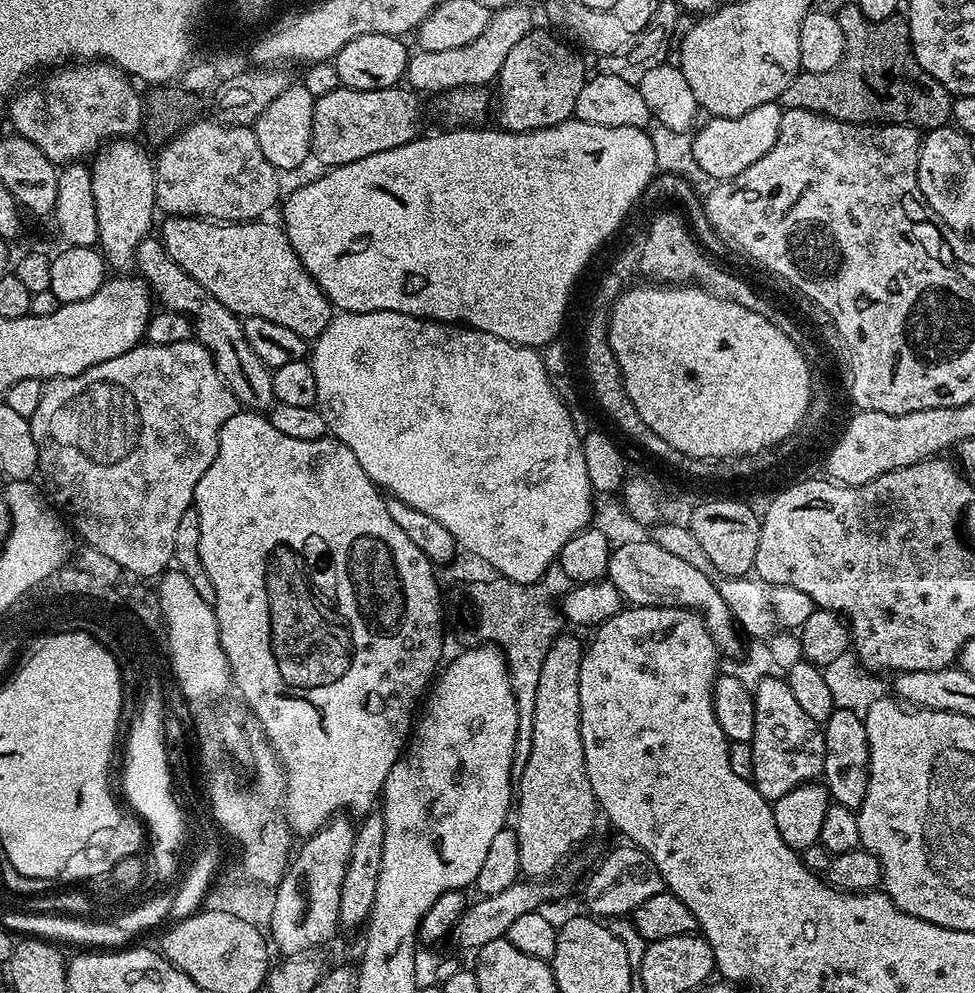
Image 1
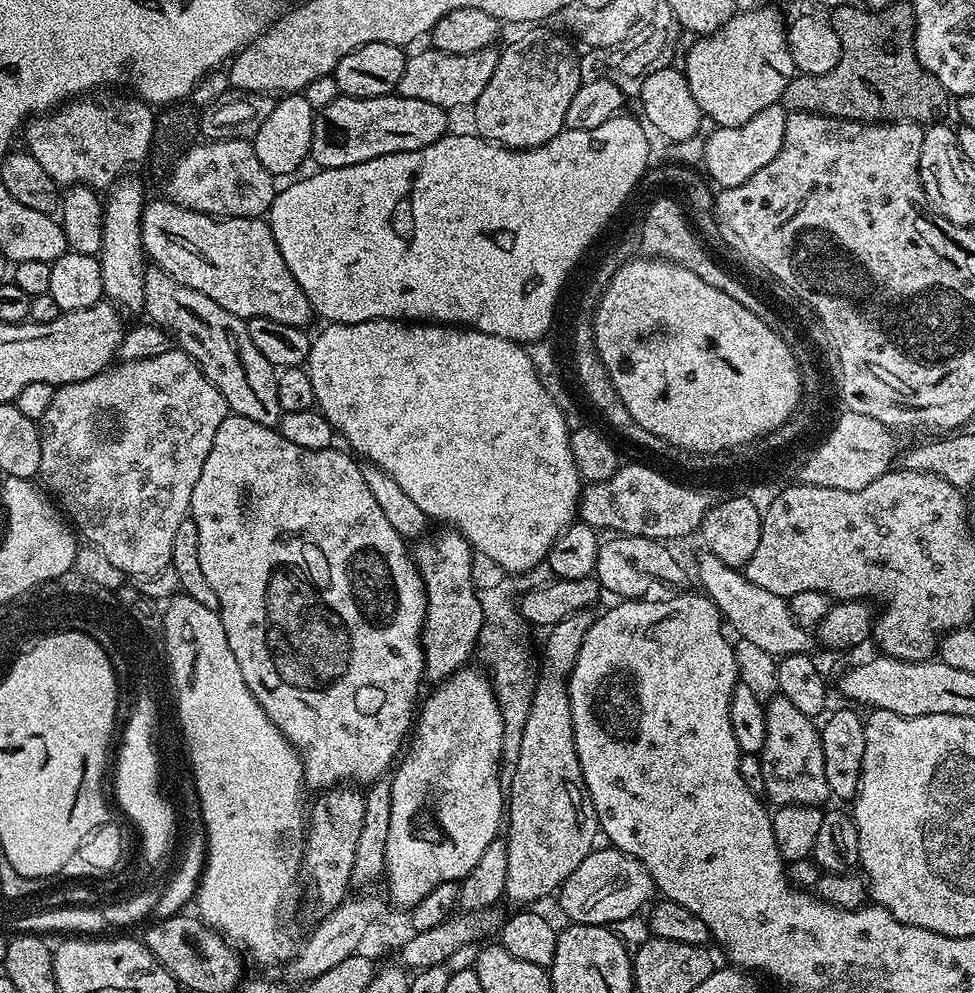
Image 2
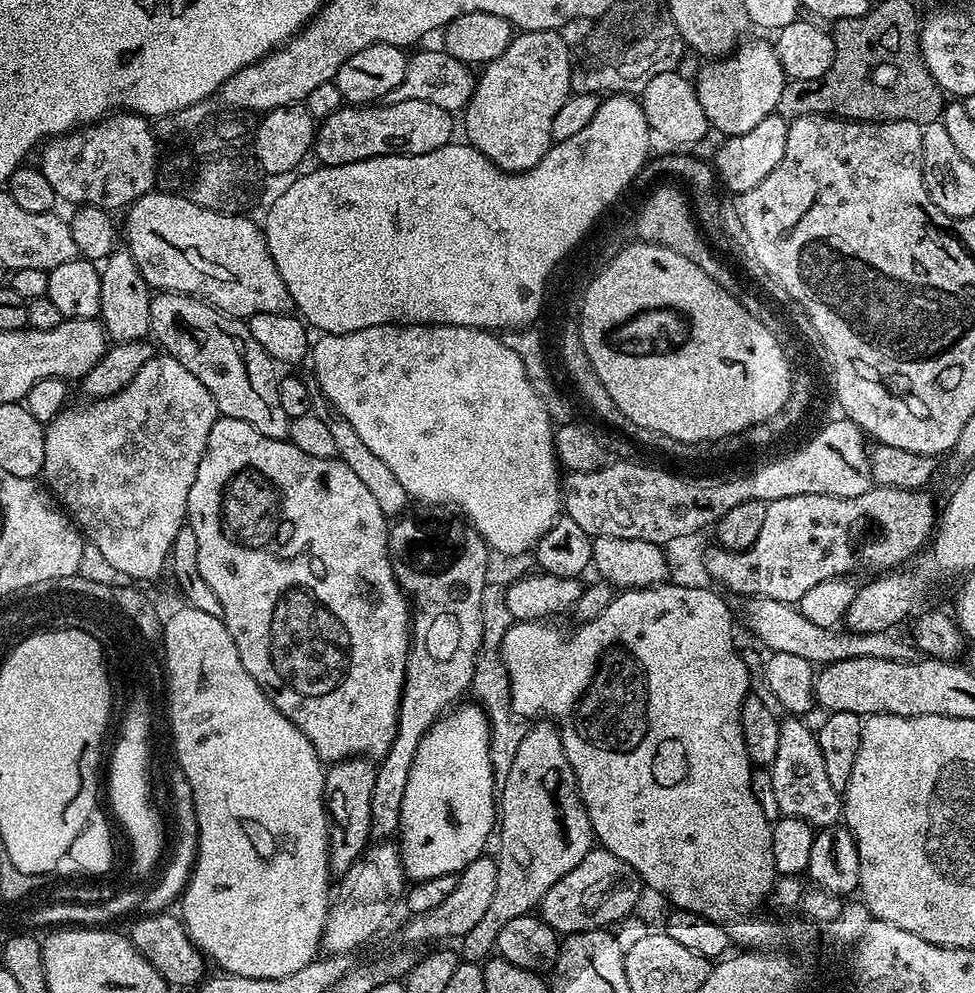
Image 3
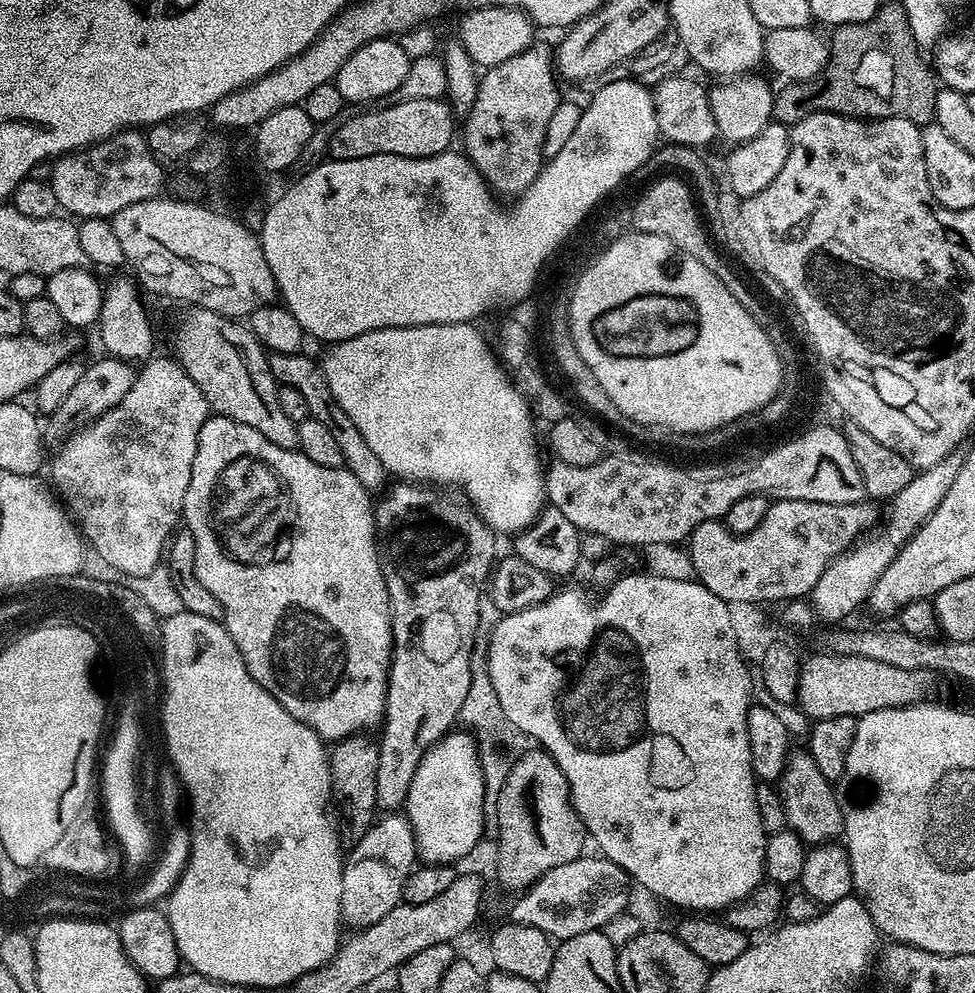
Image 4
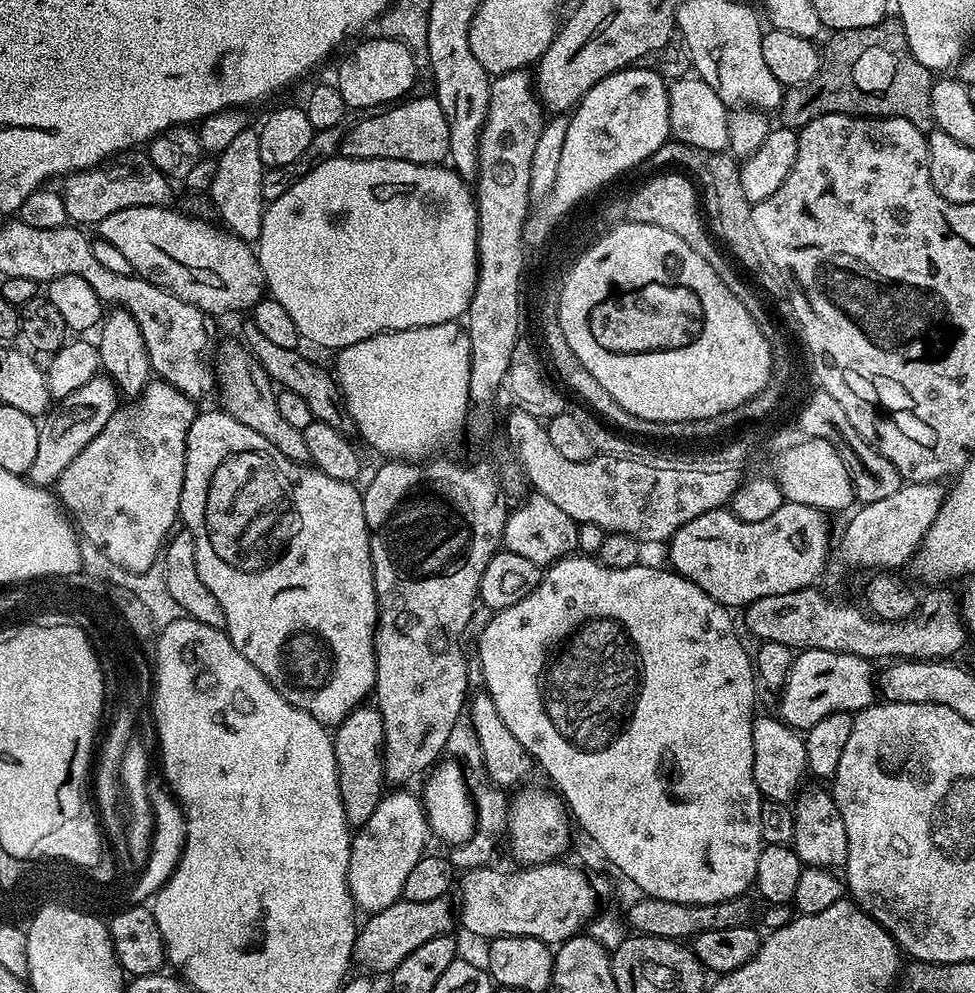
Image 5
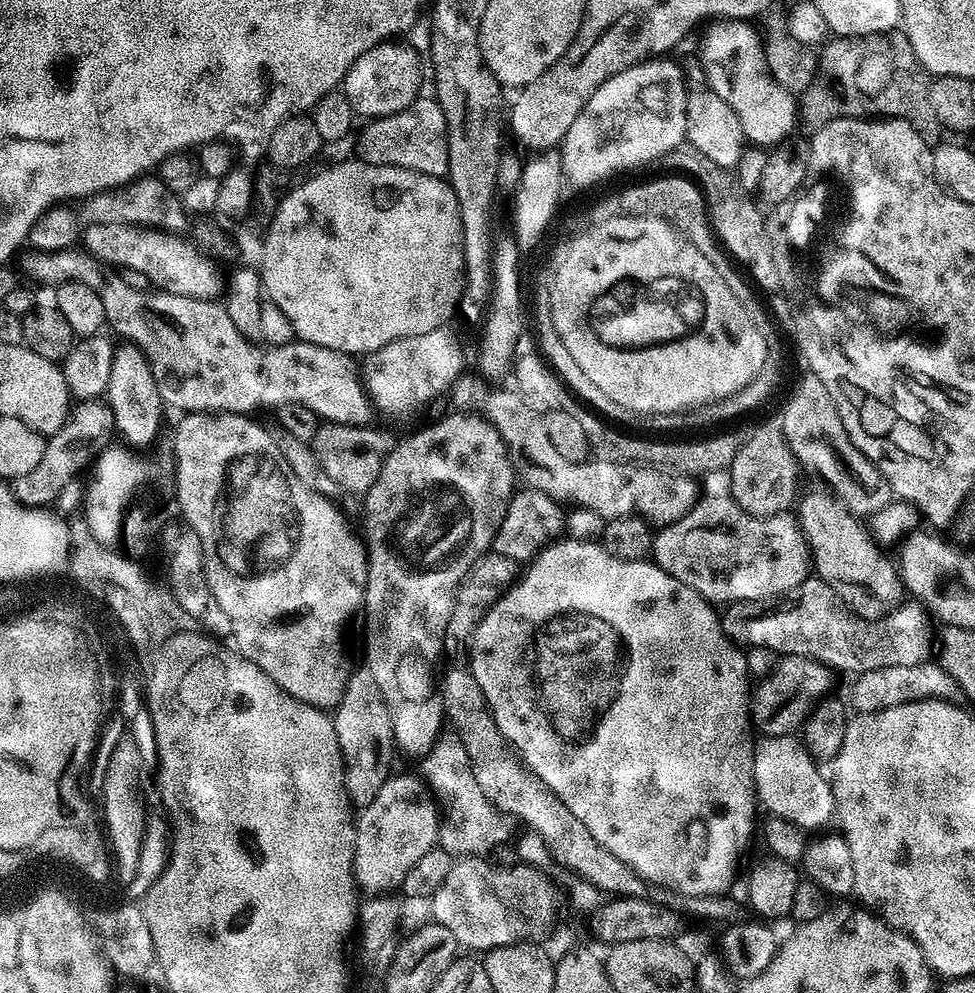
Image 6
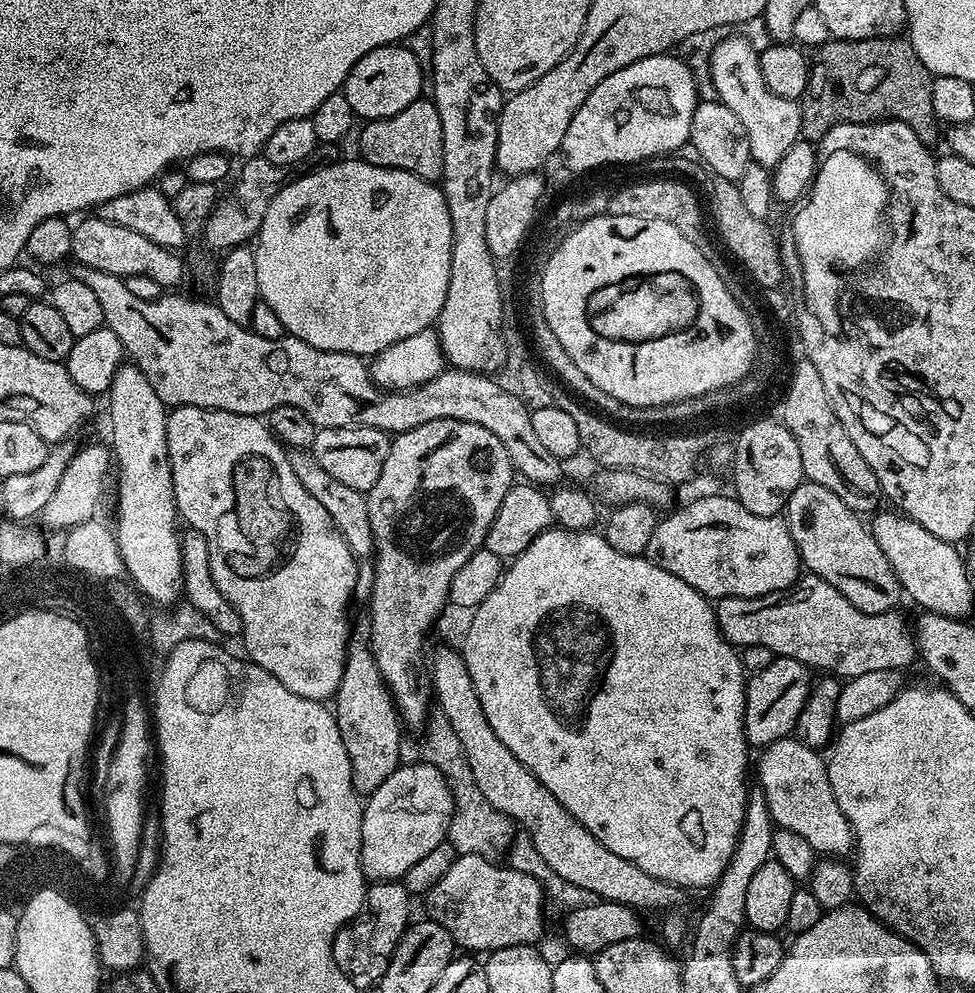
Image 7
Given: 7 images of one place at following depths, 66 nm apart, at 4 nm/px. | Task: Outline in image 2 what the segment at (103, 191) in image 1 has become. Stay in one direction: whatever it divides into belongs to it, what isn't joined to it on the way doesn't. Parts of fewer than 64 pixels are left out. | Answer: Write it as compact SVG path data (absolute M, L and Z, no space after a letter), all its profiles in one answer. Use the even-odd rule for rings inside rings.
M125 174L112 185L107 196L103 201L104 229L98 253L104 295L116 305L117 309L125 313L128 311L140 314L144 310L144 269L146 267L140 219L144 213L146 195L144 196L143 186L132 177L132 174Z

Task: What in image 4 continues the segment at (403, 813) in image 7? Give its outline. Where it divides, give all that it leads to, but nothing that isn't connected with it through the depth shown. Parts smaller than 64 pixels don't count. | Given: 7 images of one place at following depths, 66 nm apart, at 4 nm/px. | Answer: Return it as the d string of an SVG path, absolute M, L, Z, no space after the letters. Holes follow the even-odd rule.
M404 814L381 815L351 848L352 853L349 851L344 861L340 919L352 930L359 930L374 926L374 922L386 918L386 914L403 901L404 883L412 869L417 867L418 857L416 839Z

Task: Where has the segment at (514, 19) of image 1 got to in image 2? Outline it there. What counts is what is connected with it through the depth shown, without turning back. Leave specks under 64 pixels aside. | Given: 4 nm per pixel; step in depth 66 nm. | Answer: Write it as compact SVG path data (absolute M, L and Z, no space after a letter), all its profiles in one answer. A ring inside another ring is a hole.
M431 46L425 48L425 52L416 52L413 56L411 53L405 59L402 78L398 78L395 95L434 102L434 106L445 110L466 106L468 108L476 103L476 99L490 81L501 51L499 47L493 46L474 50L474 54L446 54Z

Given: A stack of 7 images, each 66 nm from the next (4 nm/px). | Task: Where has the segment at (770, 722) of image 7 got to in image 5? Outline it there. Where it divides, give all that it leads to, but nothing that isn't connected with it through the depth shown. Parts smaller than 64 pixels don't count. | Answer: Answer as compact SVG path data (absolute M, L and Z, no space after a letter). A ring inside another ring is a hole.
M805 648L792 658L790 674L778 693L778 716L785 724L797 730L807 730L814 722L822 722L826 714L835 712L858 713L872 707L878 696L874 683L874 668L861 656ZM780 710L780 712L779 712Z

